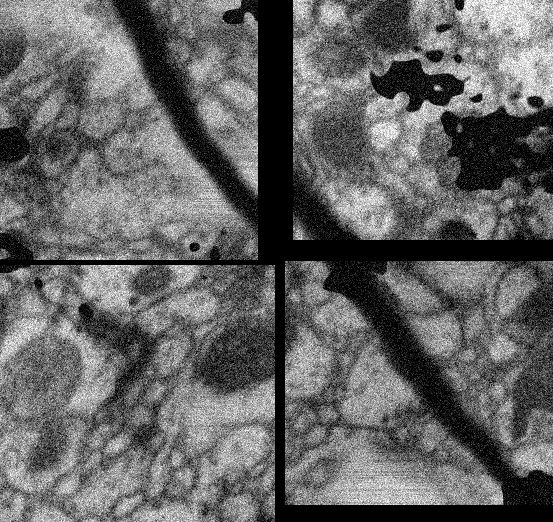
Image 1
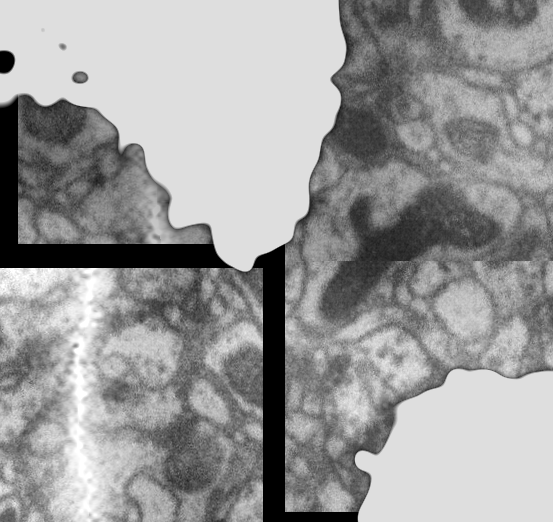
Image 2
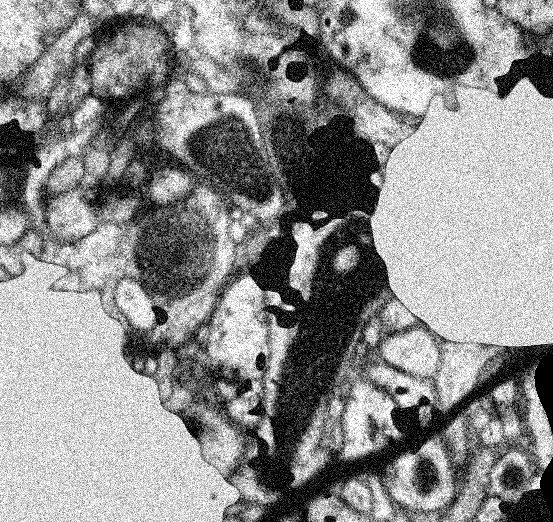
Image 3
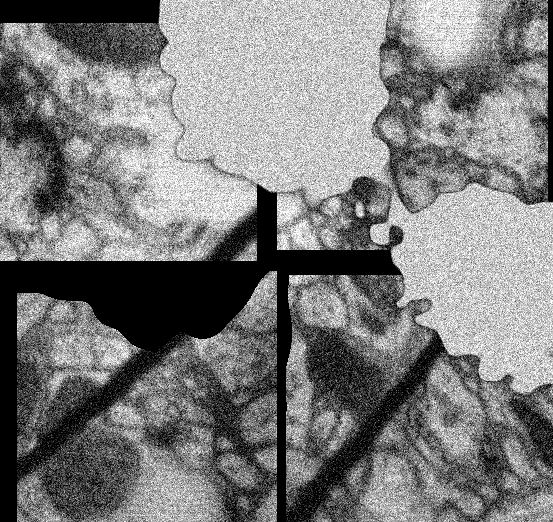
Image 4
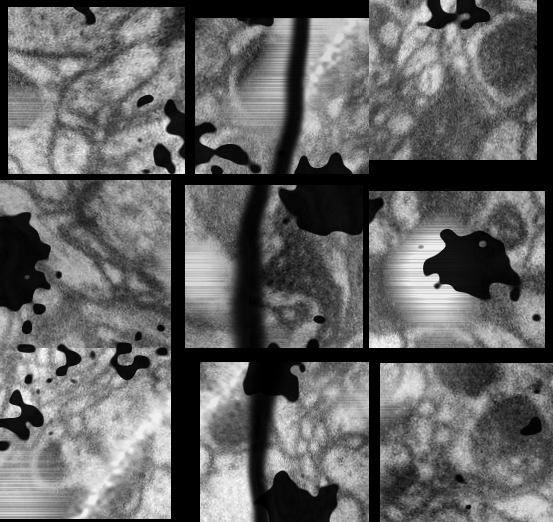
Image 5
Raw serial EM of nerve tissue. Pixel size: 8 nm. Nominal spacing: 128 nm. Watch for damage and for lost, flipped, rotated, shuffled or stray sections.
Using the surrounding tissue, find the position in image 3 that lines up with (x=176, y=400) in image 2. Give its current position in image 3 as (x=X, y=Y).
(x=159, y=199)

